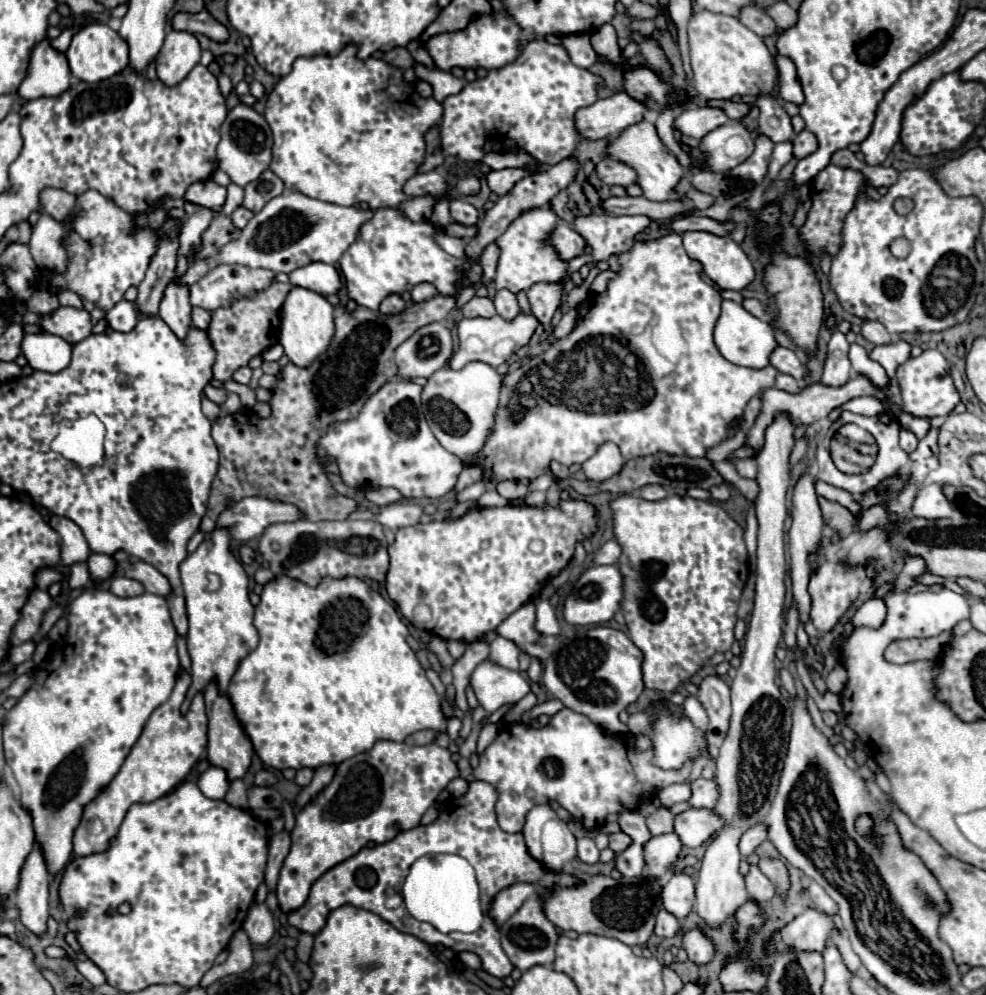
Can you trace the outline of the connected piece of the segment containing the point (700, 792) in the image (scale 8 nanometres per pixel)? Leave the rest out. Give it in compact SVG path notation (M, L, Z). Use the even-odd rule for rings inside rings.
M698 778L692 782L692 798L688 800L692 808L714 808L720 796L720 788L716 780Z

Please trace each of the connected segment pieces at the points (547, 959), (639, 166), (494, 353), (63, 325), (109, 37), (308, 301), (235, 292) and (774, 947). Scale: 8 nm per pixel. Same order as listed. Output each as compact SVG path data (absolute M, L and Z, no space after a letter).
M550 886L550 888L544 888L540 890L536 896L528 898L520 908L518 912L500 926L500 934L502 934L502 948L506 952L506 956L510 958L510 962L520 970L520 972L526 972L530 970L532 966L536 964L552 964L554 962L554 948L556 948L556 942L558 942L558 928L546 918L544 914L544 898L550 896L552 892L556 890L556 886Z
M642 120L640 124L634 124L632 128L626 128L616 140L612 140L612 148L608 148L608 152L612 158L630 164L638 172L638 186L642 188L644 198L656 200L656 202L684 198L674 190L676 184L684 178L684 168L678 164L678 160L672 154L668 154L668 150L664 152L664 144L660 142L656 128L646 120Z
M522 312L514 322L500 320L500 316L494 316L494 318L488 318L488 320L462 318L458 322L458 326L456 326L460 346L458 346L458 350L454 352L454 356L450 360L450 368L460 370L472 360L480 360L480 362L486 362L486 364L496 368L496 366L508 362L530 340L530 336L536 330L536 326L538 326L538 320L534 316L524 316Z
M60 306L50 314L40 316L38 326L48 332L64 338L68 344L78 344L86 336L92 334L92 320L86 310L78 310L72 306Z
M88 24L72 36L72 44L66 50L70 70L76 78L84 82L100 82L120 74L128 66L128 44L120 38L118 32L106 24Z
M294 286L282 306L282 328L280 328L280 344L284 346L284 354L290 358L292 364L306 368L314 360L318 360L330 346L334 336L334 308L328 300L312 290Z
M218 264L208 274L200 278L200 282L194 284L194 290L190 288L190 304L200 306L208 312L214 312L218 308L228 308L232 306L234 300L240 298L252 298L258 292L264 292L272 282L274 282L274 272L264 270L264 268L248 268L248 266L238 266L238 264Z
M808 908L804 914L786 924L780 932L774 932L774 938L768 944L768 952L788 950L788 948L822 952L828 938L832 938L834 930L836 924L832 916L816 908Z

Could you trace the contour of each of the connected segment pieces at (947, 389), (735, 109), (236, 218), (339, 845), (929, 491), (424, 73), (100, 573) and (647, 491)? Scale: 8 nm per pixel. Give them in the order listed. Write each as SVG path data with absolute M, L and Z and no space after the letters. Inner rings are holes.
M924 350L918 358L910 358L904 362L904 366L896 372L898 384L902 388L902 402L904 412L920 416L920 418L932 418L932 416L948 416L954 406L960 402L960 394L950 378L950 368L946 358L938 350Z
M714 100L714 102L708 102L710 106L718 106L718 108L724 108L726 116L730 120L740 120L742 116L746 116L750 112L750 104L746 102L734 102L734 100Z
M240 206L240 208L236 208L236 210L232 212L232 222L234 222L238 228L244 228L252 216L254 216L254 214L252 214L248 208Z
M378 740L372 750L338 764L328 788L296 814L292 848L280 868L276 886L280 910L290 914L302 908L312 884L326 870L354 856L366 844L382 844L404 830L416 828L438 794L458 776L460 770L450 750L436 742L408 746L404 742Z
M928 484L924 486L912 506L914 516L926 518L926 520L936 520L936 518L950 518L952 516L952 506L948 498L942 492L940 484Z
M416 64L414 66L414 72L416 72L416 78L426 80L426 82L432 84L434 98L438 102L444 102L448 96L454 96L454 94L458 94L464 88L464 80L456 78L450 72L438 70L438 68L428 68L424 64Z
M90 554L88 558L88 570L92 584L100 584L114 576L116 572L116 560L108 554Z
M648 484L648 486L640 488L638 496L644 498L644 500L664 500L668 494L666 494L666 490L664 490L662 486L658 486L658 484Z

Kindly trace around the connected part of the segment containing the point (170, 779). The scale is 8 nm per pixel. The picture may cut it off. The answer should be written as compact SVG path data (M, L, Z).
M180 672L170 700L166 700L160 708L152 712L140 738L132 746L126 762L122 764L112 784L96 800L92 800L86 806L82 814L82 822L74 832L74 856L76 858L86 858L92 854L106 852L110 848L110 842L118 834L118 828L126 816L126 810L132 804L148 804L172 792L180 782L184 782L184 778L190 774L190 770L202 756L206 748L206 730L208 730L204 698L202 694L196 696L190 704L188 714L182 716L180 704L184 702L188 688L190 688L190 676Z

